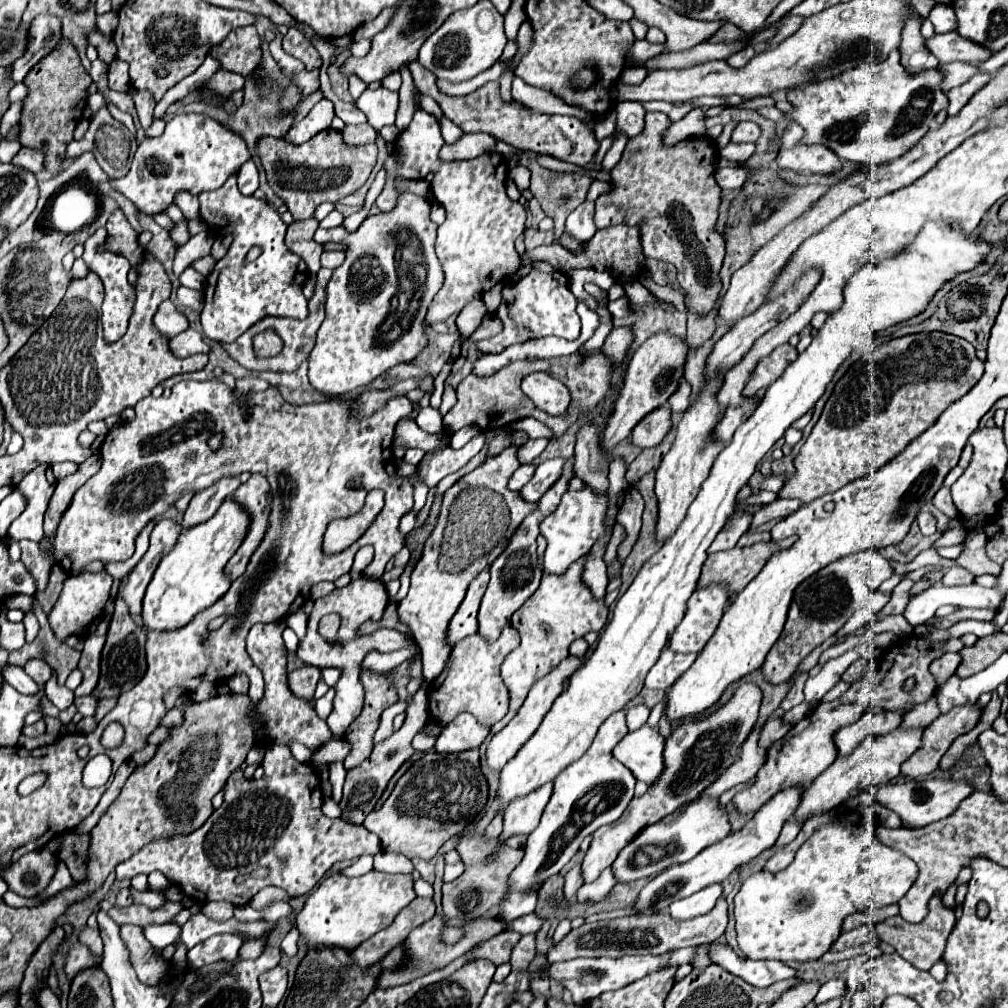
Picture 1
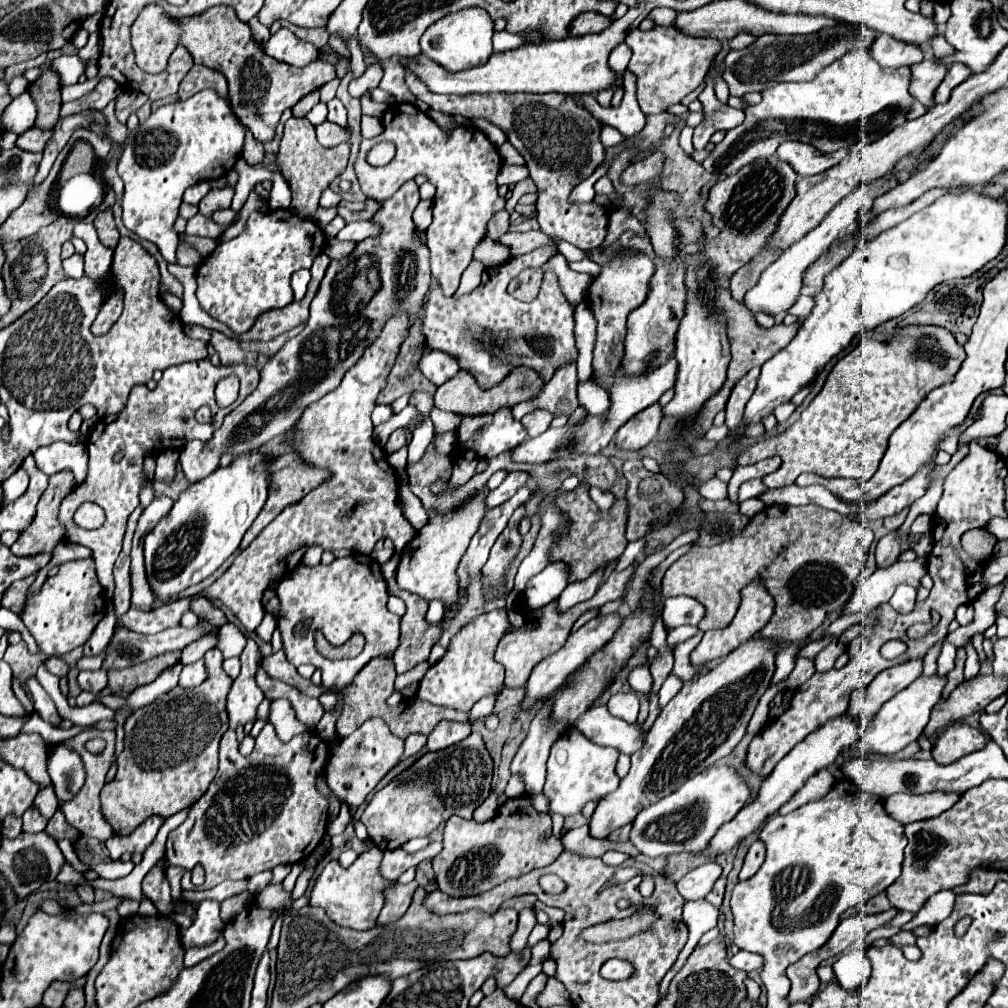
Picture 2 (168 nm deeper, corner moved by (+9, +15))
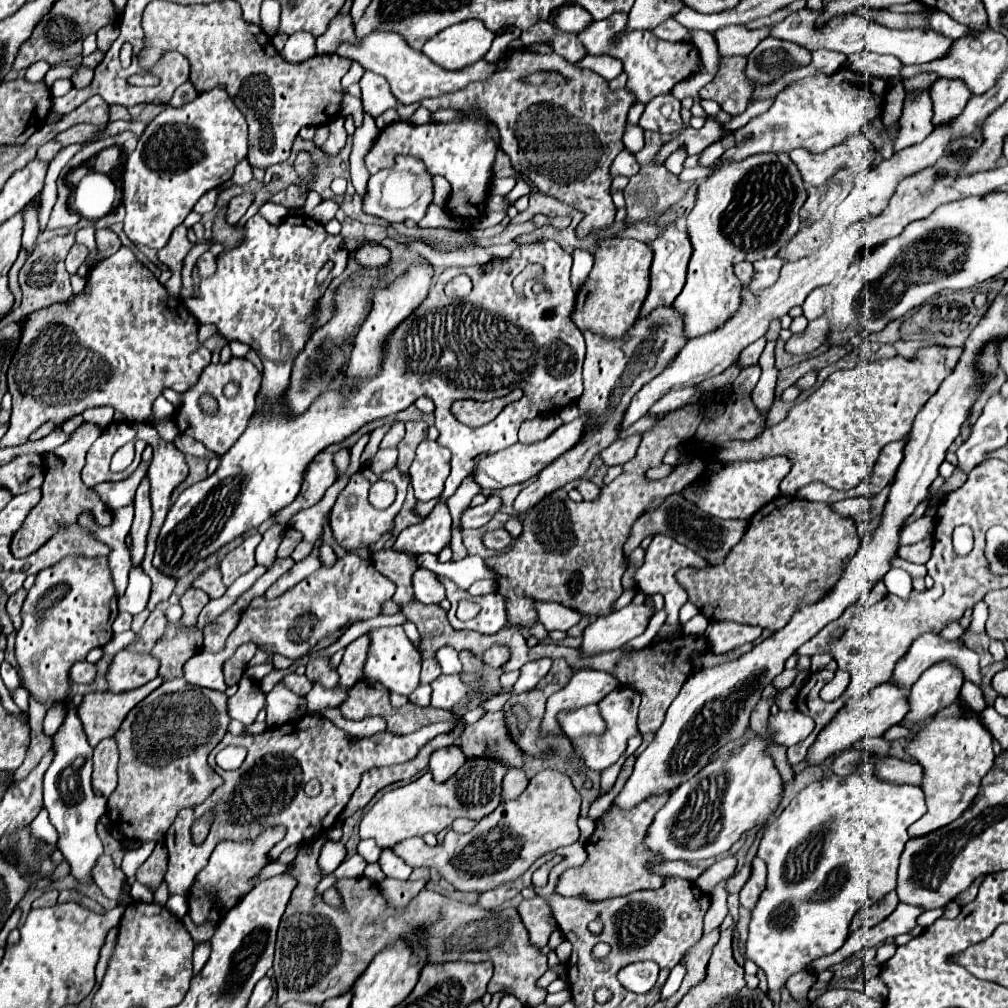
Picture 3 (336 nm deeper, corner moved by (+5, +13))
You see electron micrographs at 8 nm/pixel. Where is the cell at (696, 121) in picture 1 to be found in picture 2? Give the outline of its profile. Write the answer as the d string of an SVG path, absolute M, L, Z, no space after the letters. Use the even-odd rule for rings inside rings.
M502 166L500 168L500 174L498 174L498 184L506 184L506 186L512 186L512 184L518 184L520 180L528 178L528 168L526 166Z

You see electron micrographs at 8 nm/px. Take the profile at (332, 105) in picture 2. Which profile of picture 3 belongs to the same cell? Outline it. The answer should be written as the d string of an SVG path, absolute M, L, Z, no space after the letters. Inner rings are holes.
M338 116L334 118L332 122L328 122L328 128L330 128L330 138L326 140L326 144L322 146L324 152L328 154L336 154L344 148L346 144L346 128L344 128L344 118Z

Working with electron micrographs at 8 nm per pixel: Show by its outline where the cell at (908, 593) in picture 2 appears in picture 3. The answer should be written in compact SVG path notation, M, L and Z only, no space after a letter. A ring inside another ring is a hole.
M890 570L884 576L884 584L890 594L896 594L900 598L908 598L908 594L912 592L912 578L904 570Z

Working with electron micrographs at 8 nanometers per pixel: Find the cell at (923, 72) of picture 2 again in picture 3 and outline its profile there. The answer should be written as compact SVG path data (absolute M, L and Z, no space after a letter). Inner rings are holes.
M928 90L924 94L916 94L916 98L908 98L904 102L904 114L900 120L900 136L894 142L894 150L902 150L906 146L922 142L934 130L932 124L932 100Z

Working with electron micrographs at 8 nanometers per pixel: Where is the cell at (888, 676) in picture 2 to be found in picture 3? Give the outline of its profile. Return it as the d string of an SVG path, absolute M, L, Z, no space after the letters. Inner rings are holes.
M922 634L914 640L908 654L896 664L890 682L900 688L910 688L924 670L934 666L936 662L956 662L964 670L964 676L976 684L980 684L980 666L978 654L958 642L946 642L938 634Z

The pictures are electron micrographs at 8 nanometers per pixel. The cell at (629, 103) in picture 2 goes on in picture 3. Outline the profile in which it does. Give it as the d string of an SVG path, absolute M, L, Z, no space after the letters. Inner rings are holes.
M626 122L622 142L624 142L624 146L628 146L628 150L630 150L632 154L636 154L636 152L644 146L644 128L642 128L640 124L630 124L630 122Z

